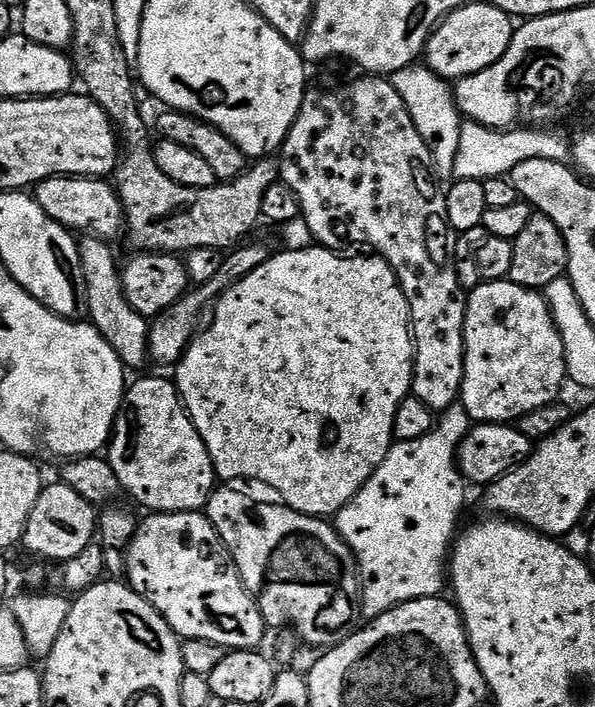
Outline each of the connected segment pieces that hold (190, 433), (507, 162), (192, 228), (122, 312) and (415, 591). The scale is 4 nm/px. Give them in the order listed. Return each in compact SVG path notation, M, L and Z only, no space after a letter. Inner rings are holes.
M148 376L127 385L116 425L112 427L112 438L106 449L108 465L114 470L121 489L129 492L149 513L199 512L207 509L208 500L218 484L218 477L210 454L184 408L180 392L171 379Z
M464 120L459 132L457 157L454 158L453 179L483 182L491 177L505 177L512 172L514 166L518 166L519 162L526 162L532 158L547 158L569 165L572 161L569 139L542 129L530 126L494 129L484 127L473 120Z
M151 147L136 148L127 156L128 153L119 161L114 173L115 189L120 203L124 205L126 236L128 232L129 242L140 252L187 254L195 248L224 250L229 246L239 245L248 238L243 236L250 235L252 227L258 222L261 223L262 198L266 198L266 190L270 190L270 186L274 186L274 182L280 179L279 163L272 158L260 158L238 178L218 182L209 188L187 188L162 174L162 166L158 166L156 153Z
M91 238L92 240L83 240L79 241L80 246L80 261L82 262L82 270L84 271L84 285L86 286L86 294L88 295L88 314L87 319L90 321L95 328L102 334L102 338L106 338L106 342L110 342L110 346L114 350L114 354L118 354L118 358L127 366L129 369L132 368L140 368L143 366L144 363L149 363L150 360L150 353L148 350L148 334L150 331L150 324L149 321L142 315L135 312L131 306L128 305L126 302L126 294L122 290L122 282L120 281L120 273L121 269L118 267L118 260L116 264L116 256L112 253L112 248L107 239L104 238Z
M457 402L439 413L430 434L422 438L396 440L386 458L358 490L358 494L334 517L334 527L356 555L360 571L360 610L365 617L375 618L411 600L440 596L446 588L446 569L450 549L458 535L456 523L464 508L466 481L456 463L456 449L466 438L470 427L468 412Z

